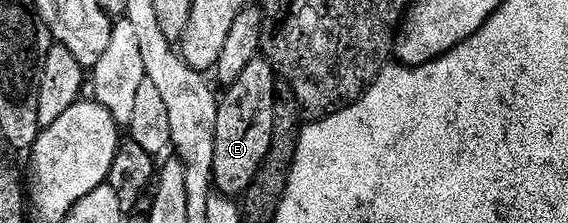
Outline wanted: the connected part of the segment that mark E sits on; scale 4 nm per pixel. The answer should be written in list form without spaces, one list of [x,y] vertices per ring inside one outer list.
[[[258,58],[252,60],[235,78],[235,82],[228,85],[226,96],[220,97],[217,106],[217,125],[215,126],[215,166],[213,167],[213,187],[220,195],[230,198],[244,197],[245,191],[251,186],[255,174],[261,169],[261,163],[267,158],[271,150],[271,126],[275,122],[275,90],[279,77],[273,71],[268,60]]]

